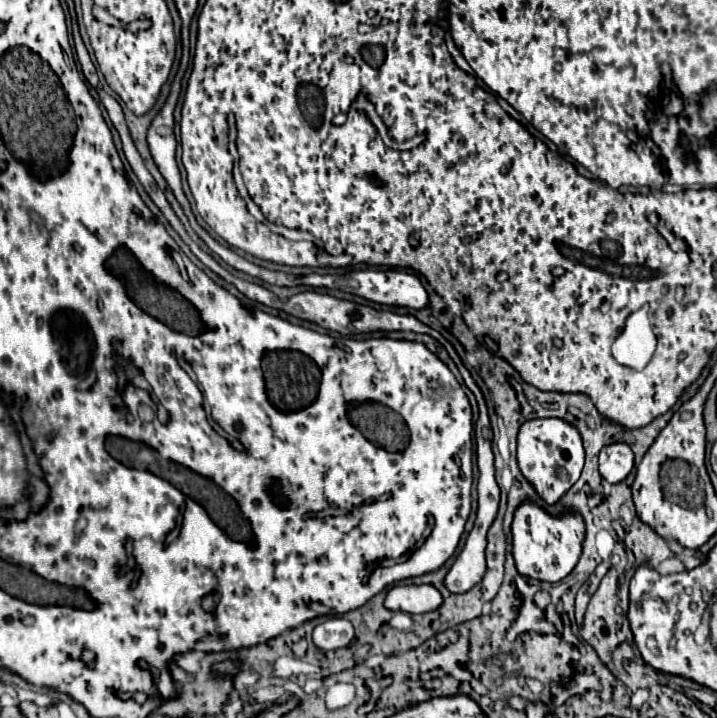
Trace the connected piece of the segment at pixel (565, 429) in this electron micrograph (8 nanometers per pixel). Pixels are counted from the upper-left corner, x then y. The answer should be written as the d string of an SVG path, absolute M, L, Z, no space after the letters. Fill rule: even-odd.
M558 418L524 422L518 432L518 466L546 502L558 502L560 496L578 480L584 466L584 448L578 430Z

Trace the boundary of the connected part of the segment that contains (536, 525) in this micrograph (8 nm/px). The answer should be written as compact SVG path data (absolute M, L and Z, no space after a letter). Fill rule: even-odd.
M524 500L516 512L512 522L512 556L516 562L516 570L532 580L540 582L560 582L564 580L582 556L582 542L586 536L584 518L578 512L564 512L560 516L552 516L542 510L532 500Z

